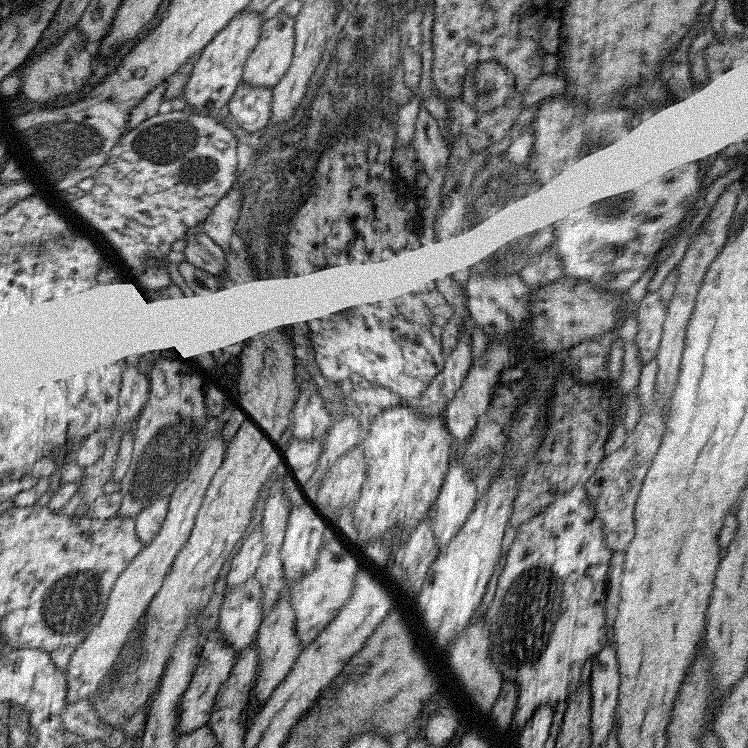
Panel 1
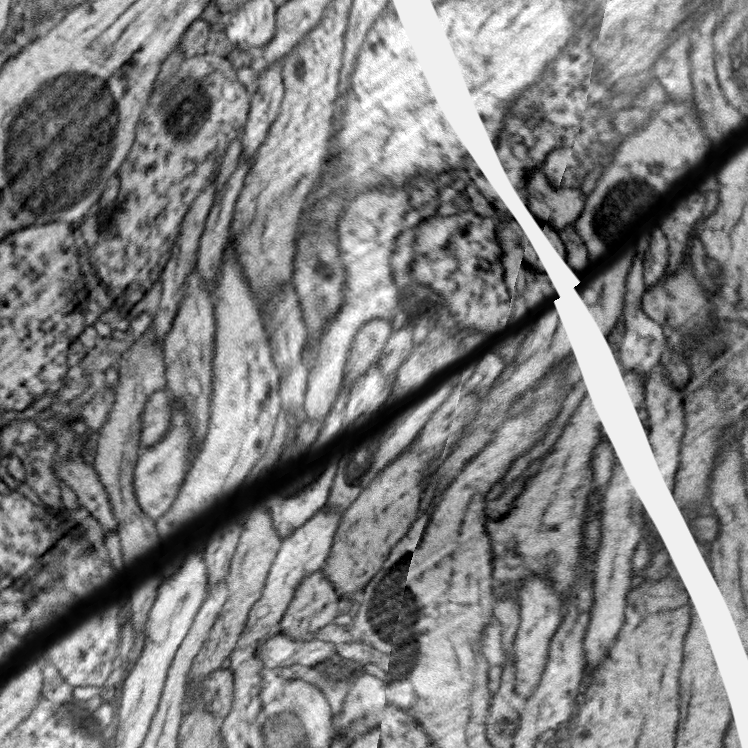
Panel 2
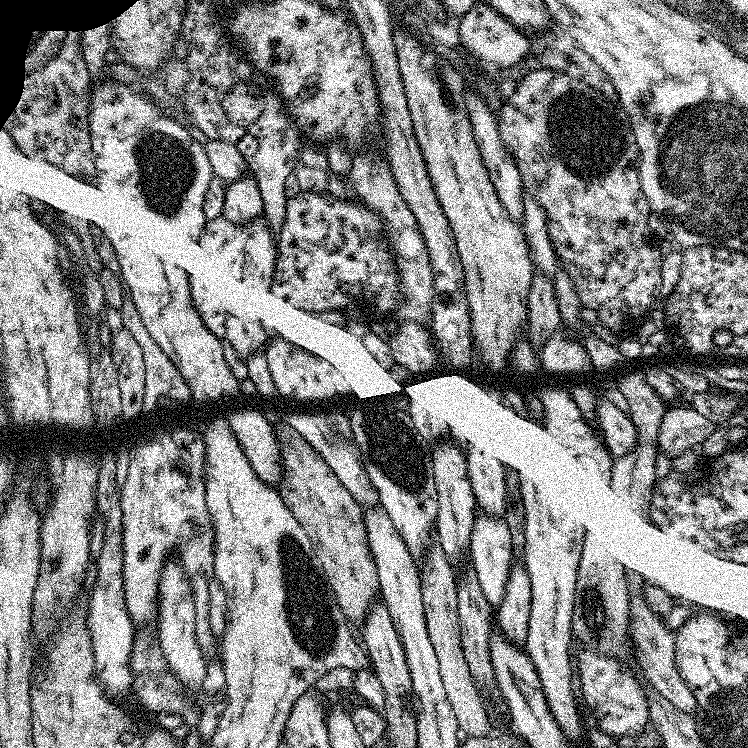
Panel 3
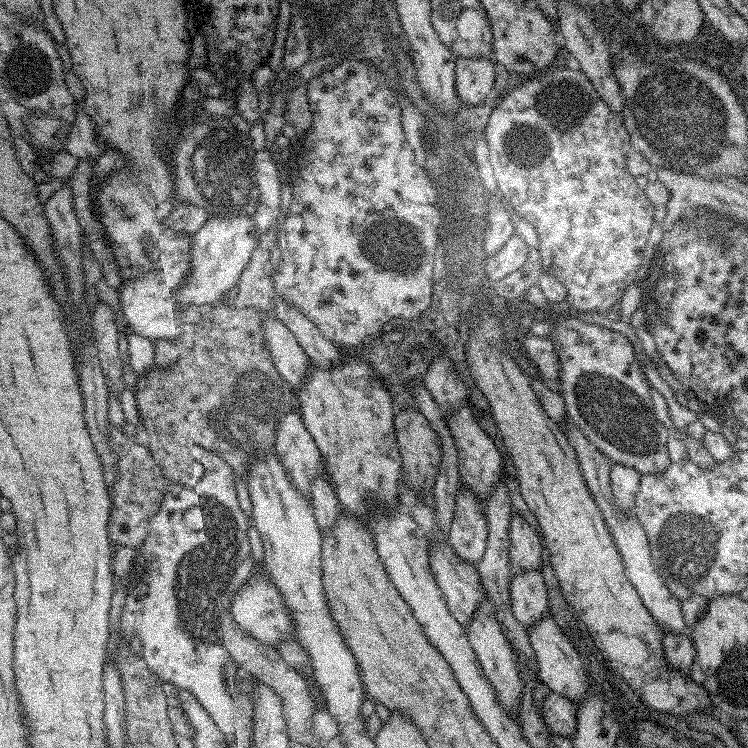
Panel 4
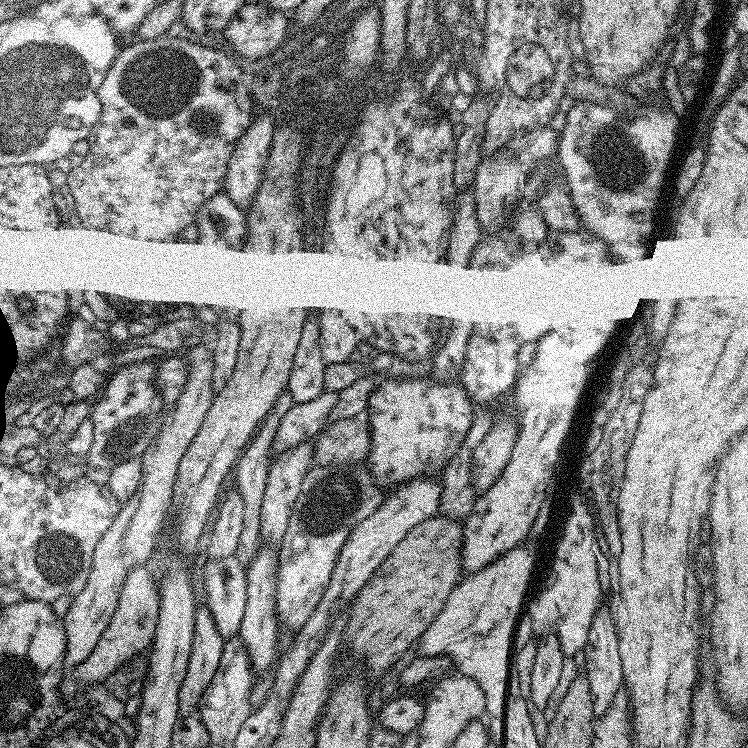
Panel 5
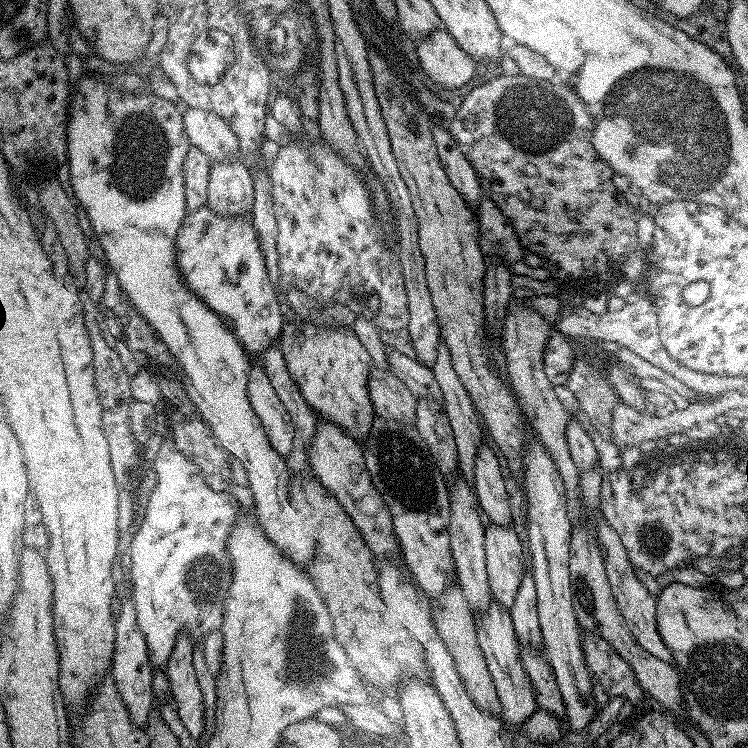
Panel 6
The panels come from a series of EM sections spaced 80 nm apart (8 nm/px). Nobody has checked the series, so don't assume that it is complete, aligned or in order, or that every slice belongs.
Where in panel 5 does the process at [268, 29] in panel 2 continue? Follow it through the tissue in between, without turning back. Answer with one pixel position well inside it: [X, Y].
[256, 32]

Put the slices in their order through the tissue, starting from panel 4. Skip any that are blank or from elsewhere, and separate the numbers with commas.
4, 1, 5, 6, 3, 2

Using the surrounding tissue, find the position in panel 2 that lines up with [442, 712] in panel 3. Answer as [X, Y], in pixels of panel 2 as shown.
[245, 648]

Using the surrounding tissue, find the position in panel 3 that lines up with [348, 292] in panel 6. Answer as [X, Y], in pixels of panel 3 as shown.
[361, 320]

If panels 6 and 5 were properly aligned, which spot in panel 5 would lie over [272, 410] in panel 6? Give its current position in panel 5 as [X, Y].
[496, 445]

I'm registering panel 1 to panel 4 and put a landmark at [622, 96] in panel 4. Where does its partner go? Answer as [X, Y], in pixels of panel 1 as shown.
[106, 140]

